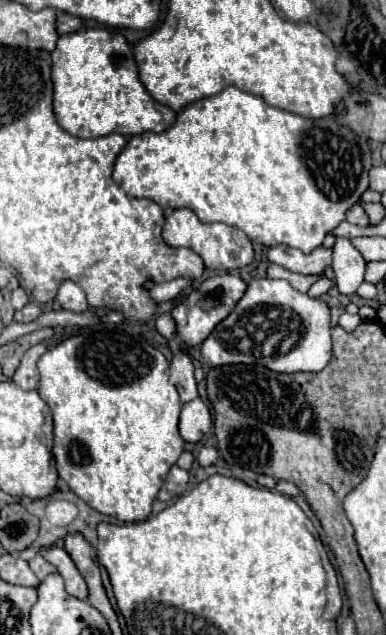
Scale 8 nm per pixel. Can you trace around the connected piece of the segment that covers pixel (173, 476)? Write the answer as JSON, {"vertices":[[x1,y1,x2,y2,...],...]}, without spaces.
{"vertices":[[173,466,169,470,169,476,167,476,163,488,159,490,157,498,161,502,169,502,169,500,181,496,185,492,185,488,187,488,187,482,189,482,189,472,183,470,183,468,179,468,179,466]]}

